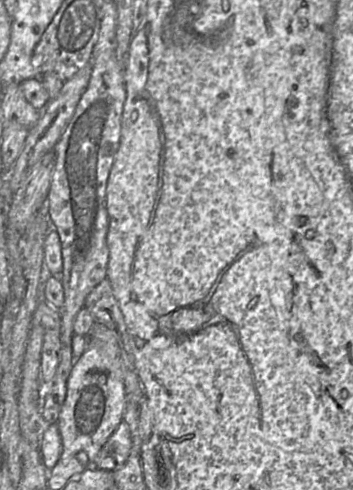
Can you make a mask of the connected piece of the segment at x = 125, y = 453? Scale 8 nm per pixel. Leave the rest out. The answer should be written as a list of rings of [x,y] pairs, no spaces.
[[[122,420],[98,452],[94,464],[97,468],[114,471],[127,461],[132,447],[128,424]]]

